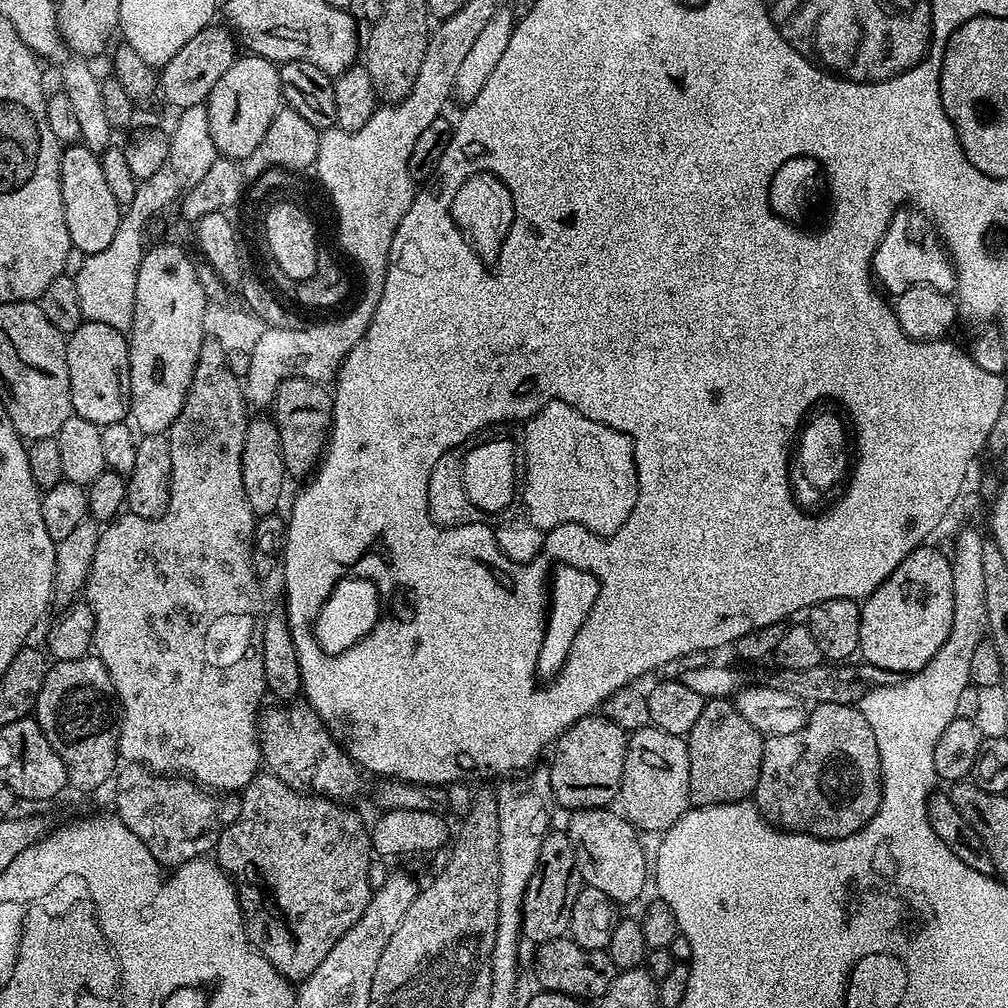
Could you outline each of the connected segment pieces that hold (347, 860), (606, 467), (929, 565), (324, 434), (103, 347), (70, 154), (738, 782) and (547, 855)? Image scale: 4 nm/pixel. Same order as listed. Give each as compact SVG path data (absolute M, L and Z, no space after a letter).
M267 770L261 771L242 789L243 796L244 801L240 804L240 813L237 814L236 821L229 828L227 825L220 833L220 840L214 849L214 859L236 885L236 895L240 897L240 910L244 913L244 926L249 941L255 945L260 955L265 956L287 980L302 982L310 973L318 970L318 962L322 962L322 958L326 958L326 954L334 950L334 942L338 942L338 938L342 938L342 934L346 934L346 930L350 930L350 926L354 926L354 922L362 918L370 902L374 891L374 884L368 881L368 875L372 872L372 860L374 861L370 828L366 820L364 824L363 818L352 809L352 806L327 800L324 796L314 796L294 790Z
M552 404L548 412L540 412L540 416L532 420L532 428L528 428L528 508L532 508L532 516L528 516L524 536L512 536L512 540L520 540L520 544L532 544L532 548L536 548L536 544L546 542L548 527L561 520L590 522L591 528L599 533L612 533L628 515L637 493L631 445L632 440L620 431L609 431L584 420L584 416L576 416L572 408L564 408L564 404Z
M921 546L906 554L900 565L863 601L858 652L865 664L873 664L891 674L911 674L925 668L930 658L942 650L942 642L946 642L953 622L954 578L951 559L939 547Z
M306 378L283 380L276 391L274 419L278 438L282 442L284 471L289 477L307 477L319 465L320 458L328 443L328 433L332 426L332 405L334 396L327 392L324 384Z
M84 320L66 336L66 366L70 370L70 398L75 415L101 426L123 424L130 416L128 338L102 322Z
M83 142L69 143L60 154L60 185L62 186L62 206L66 214L66 230L70 230L70 242L73 248L82 250L86 256L98 254L98 250L106 250L114 238L114 230L118 230L118 222L122 215L122 206L114 198L106 177L102 174L99 155L91 152Z
M709 699L686 737L690 754L689 805L718 806L748 800L758 786L765 737L738 712L731 699Z
M549 831L538 854L538 866L530 878L530 886L524 899L524 926L522 936L532 946L561 939L570 926L570 910L574 910L574 898L578 898L582 887L576 847L572 845L567 831Z

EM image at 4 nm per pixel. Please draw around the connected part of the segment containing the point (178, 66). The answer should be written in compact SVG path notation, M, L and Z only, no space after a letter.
M213 22L207 28L194 34L170 62L166 62L164 67L158 72L158 92L170 107L175 110L183 110L190 107L198 107L207 101L210 90L214 90L214 82L222 78L222 74L235 60L238 59L238 41L231 28L221 26Z

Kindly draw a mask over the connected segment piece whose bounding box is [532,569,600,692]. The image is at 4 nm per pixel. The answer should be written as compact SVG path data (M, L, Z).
M571 569L555 570L550 581L549 612L541 627L536 664L533 665L532 688L536 688L536 692L552 692L552 688L560 684L560 676L564 676L568 661L572 659L572 648L576 648L576 636L584 632L584 624L599 592L600 584L591 575Z

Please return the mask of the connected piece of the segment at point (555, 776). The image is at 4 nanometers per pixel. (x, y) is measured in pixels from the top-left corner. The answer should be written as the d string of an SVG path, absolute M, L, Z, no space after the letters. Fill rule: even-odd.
M603 714L582 718L560 735L554 745L556 753L552 756L548 773L552 796L561 809L603 808L619 797L628 737L627 731L619 728Z

